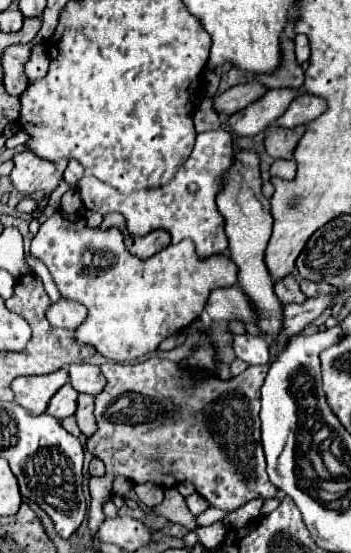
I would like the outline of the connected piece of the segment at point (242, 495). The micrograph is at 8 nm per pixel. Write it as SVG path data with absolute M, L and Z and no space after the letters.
M320 294L320 296L316 296L316 298L308 298L304 304L284 305L283 329L278 339L269 347L269 362L264 365L248 366L240 376L236 376L236 378L232 378L232 380L220 380L220 378L216 378L216 376L212 376L212 374L184 372L184 370L180 370L174 362L162 360L162 358L156 358L156 356L154 356L154 358L148 358L148 360L144 360L144 362L138 362L138 364L134 364L134 366L130 366L130 364L114 364L114 362L102 364L100 370L102 370L102 374L106 376L106 386L104 386L104 390L94 398L94 418L96 418L96 422L98 422L98 430L96 430L96 432L88 438L88 442L86 442L88 452L92 452L94 456L98 456L98 458L106 464L106 470L108 470L110 474L114 474L114 476L120 474L120 476L124 476L124 478L128 478L128 480L132 480L132 482L136 482L136 484L140 484L140 482L154 482L154 484L158 484L160 488L166 488L166 486L172 488L176 482L190 480L190 482L196 486L198 494L202 494L214 508L240 508L240 506L244 506L248 500L254 500L254 498L262 498L262 500L266 500L266 498L276 498L276 496L278 496L278 488L268 480L266 462L264 462L264 450L262 450L262 442L260 442L260 422L258 422L260 386L262 386L262 382L264 382L264 378L266 378L268 368L270 368L270 365L274 362L278 352L284 348L287 340L291 336L299 334L310 322L314 322L314 320L332 304L332 300L334 300L334 294Z

